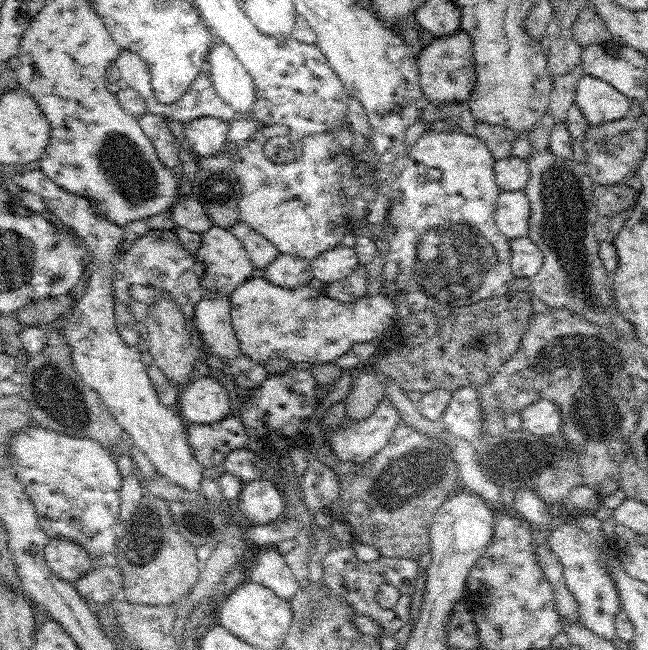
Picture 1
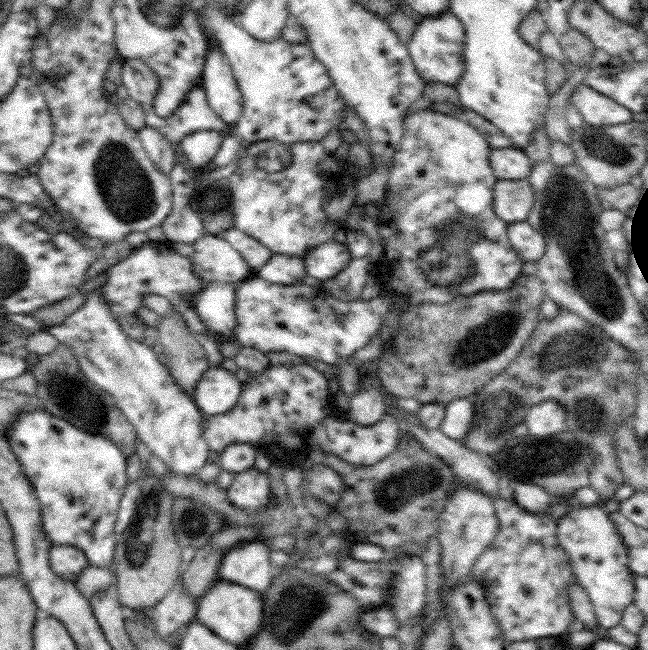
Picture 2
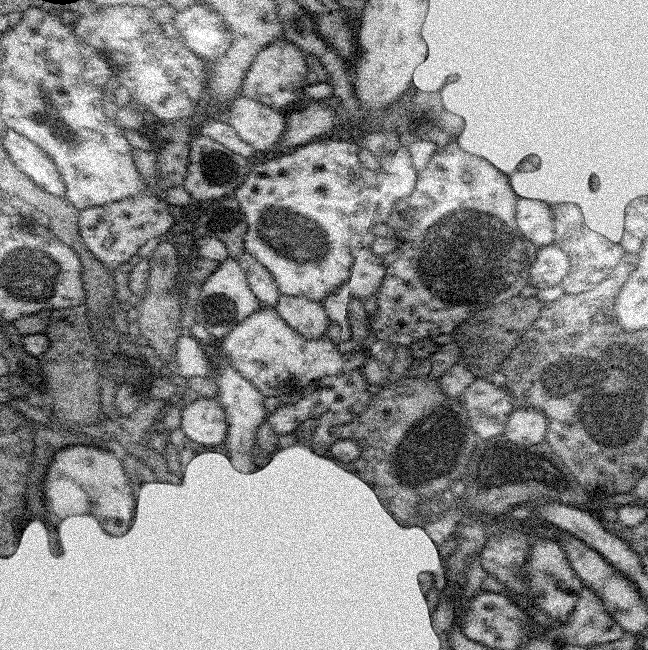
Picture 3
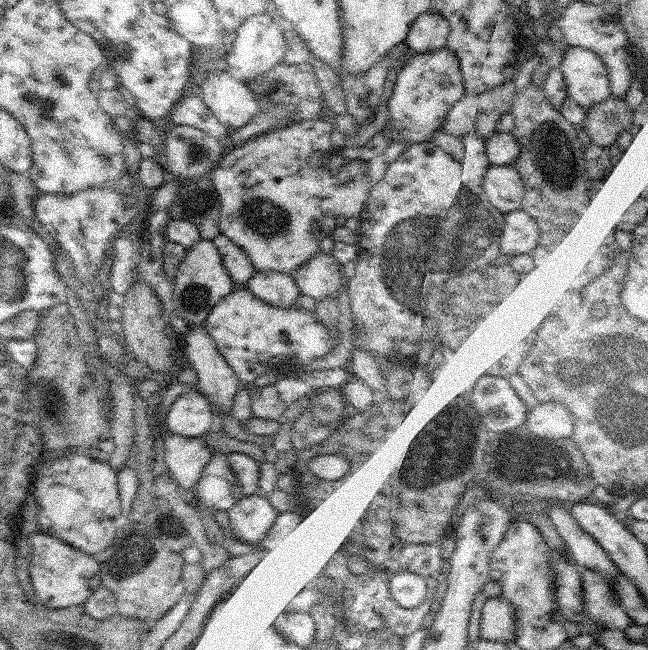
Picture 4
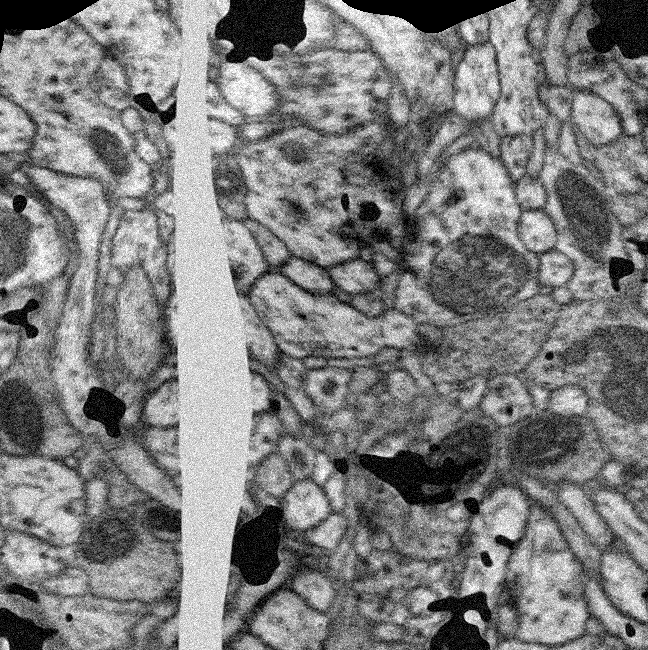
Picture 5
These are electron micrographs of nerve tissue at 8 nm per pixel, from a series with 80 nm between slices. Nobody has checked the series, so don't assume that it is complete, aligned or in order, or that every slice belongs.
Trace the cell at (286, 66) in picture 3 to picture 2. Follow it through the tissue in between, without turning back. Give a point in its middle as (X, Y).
(267, 17)

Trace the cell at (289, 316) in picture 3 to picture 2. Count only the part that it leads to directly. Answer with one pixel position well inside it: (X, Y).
(285, 270)

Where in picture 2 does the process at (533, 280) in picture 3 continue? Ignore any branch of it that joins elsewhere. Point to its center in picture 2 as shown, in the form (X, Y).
(530, 244)

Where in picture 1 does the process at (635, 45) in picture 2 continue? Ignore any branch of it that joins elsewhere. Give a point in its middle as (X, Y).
(646, 30)

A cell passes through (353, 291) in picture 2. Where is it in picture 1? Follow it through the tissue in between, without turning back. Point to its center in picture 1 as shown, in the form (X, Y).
(350, 290)

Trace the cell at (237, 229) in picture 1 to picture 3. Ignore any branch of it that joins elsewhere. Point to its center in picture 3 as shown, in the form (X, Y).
(264, 286)

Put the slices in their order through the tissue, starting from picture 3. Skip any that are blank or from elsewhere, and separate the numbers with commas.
3, 4, 5, 1, 2

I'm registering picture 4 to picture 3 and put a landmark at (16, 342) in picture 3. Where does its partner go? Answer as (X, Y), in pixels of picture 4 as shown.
(5, 349)

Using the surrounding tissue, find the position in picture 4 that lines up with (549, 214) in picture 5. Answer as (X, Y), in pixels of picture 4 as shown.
(518, 167)

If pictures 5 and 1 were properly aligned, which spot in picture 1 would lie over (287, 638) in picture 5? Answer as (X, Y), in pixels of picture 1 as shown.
(254, 633)

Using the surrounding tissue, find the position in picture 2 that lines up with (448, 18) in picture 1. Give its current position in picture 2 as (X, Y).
(440, 5)

